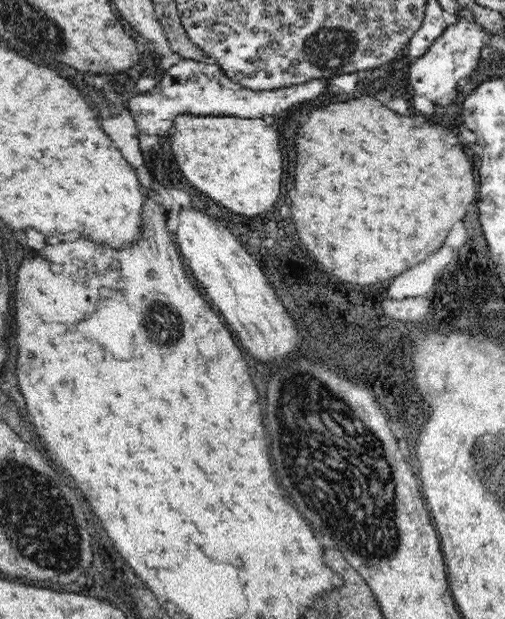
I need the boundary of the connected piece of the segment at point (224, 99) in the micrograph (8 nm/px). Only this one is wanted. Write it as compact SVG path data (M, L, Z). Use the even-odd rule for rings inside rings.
M181 59L164 71L161 82L150 91L136 94L127 101L127 107L135 118L139 133L147 135L169 135L175 119L182 114L193 116L237 116L240 118L262 118L265 115L277 118L283 111L315 101L323 97L327 80L313 79L301 85L282 87L278 90L255 90L229 80L217 63L203 63L192 59Z

